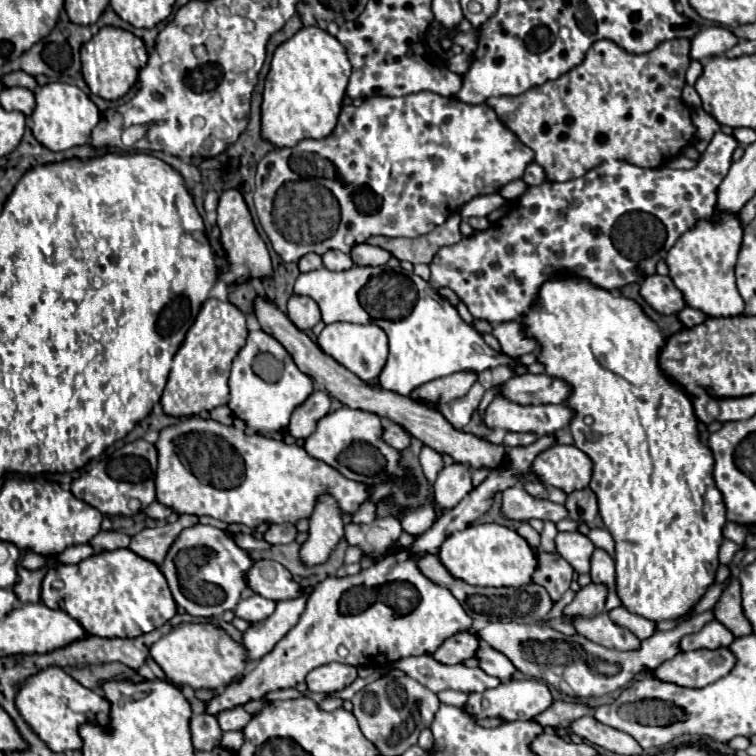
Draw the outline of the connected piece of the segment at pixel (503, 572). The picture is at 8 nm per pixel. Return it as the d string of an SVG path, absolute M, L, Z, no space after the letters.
M485 523L485 525L471 525L451 537L445 539L445 543L439 549L439 559L441 563L451 571L453 577L463 579L471 585L481 585L481 587L519 587L519 585L529 585L531 583L531 573L535 573L535 549L513 529L497 523Z

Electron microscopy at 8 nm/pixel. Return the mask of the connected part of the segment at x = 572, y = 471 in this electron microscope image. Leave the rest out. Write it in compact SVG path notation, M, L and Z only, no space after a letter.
M553 445L533 461L533 473L545 483L561 487L565 493L585 489L591 481L591 459L575 445Z

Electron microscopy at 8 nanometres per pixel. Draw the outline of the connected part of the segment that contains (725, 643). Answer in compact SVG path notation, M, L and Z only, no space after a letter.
M711 621L703 627L703 631L695 633L695 635L687 635L683 637L683 641L679 641L679 647L683 651L695 651L695 649L719 649L719 647L729 647L733 643L733 635L729 629L725 629L719 621Z

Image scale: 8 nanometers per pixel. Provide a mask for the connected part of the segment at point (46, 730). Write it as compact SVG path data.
M49 667L29 677L19 689L15 703L25 721L55 753L81 749L83 739L79 737L79 725L87 721L95 721L95 725L107 725L107 709L111 707L107 705L107 701L103 701L103 697L99 697L97 691L83 687L59 667Z

